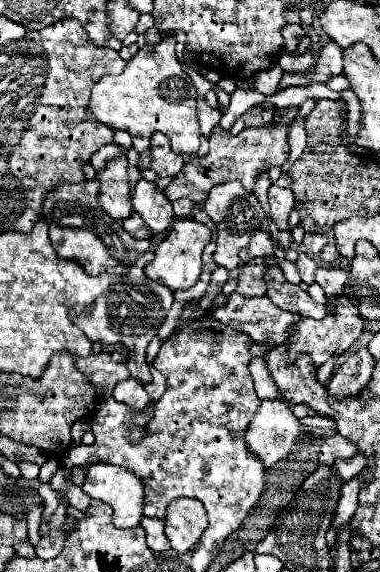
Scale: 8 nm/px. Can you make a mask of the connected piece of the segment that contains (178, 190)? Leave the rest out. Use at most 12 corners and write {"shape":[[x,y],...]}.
{"shape":[[221,126],[209,152],[165,188],[169,202],[205,202],[213,186],[253,190],[265,166],[285,164],[289,126]]}

